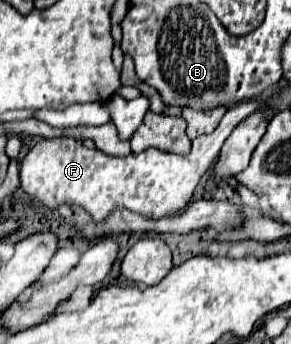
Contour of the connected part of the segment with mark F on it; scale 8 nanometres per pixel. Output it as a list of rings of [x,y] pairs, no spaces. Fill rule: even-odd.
[[[246,100],[228,108],[212,134],[192,140],[192,150],[188,156],[162,152],[158,148],[148,148],[140,154],[110,156],[98,148],[86,148],[80,140],[68,136],[40,140],[22,158],[22,190],[50,210],[56,210],[62,204],[80,206],[96,222],[106,220],[116,208],[128,208],[152,220],[172,216],[188,206],[200,178],[210,170],[224,140],[232,134],[236,124],[242,122],[246,116],[254,114],[256,110],[262,110],[266,104],[266,100]]]

